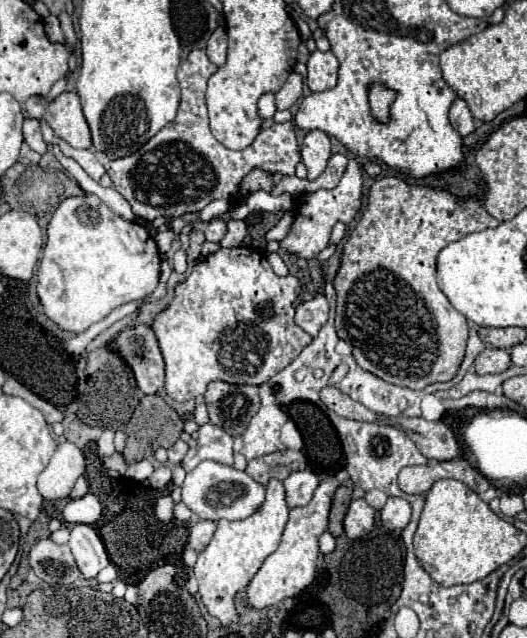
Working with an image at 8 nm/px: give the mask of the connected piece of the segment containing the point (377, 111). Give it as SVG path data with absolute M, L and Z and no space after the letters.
M374 84L370 88L370 110L372 110L372 116L378 118L380 122L386 122L388 120L388 108L394 100L394 90L388 90L380 84Z

